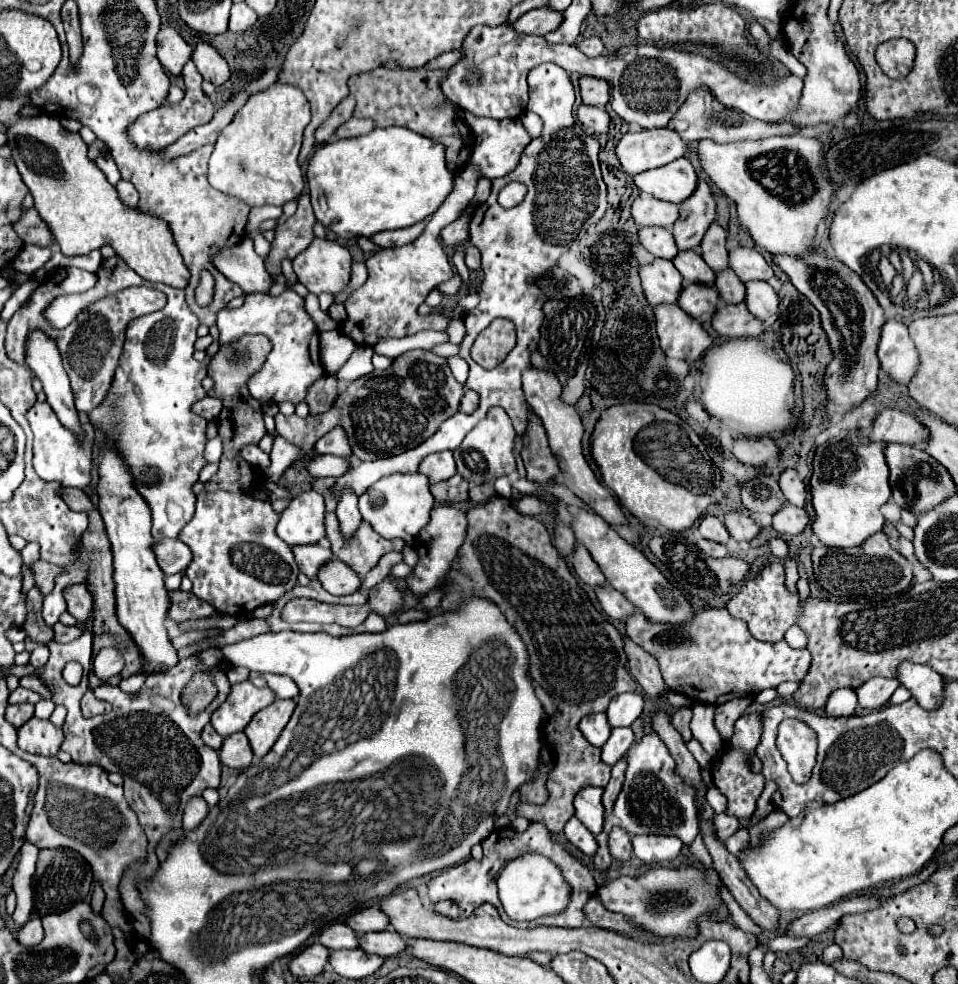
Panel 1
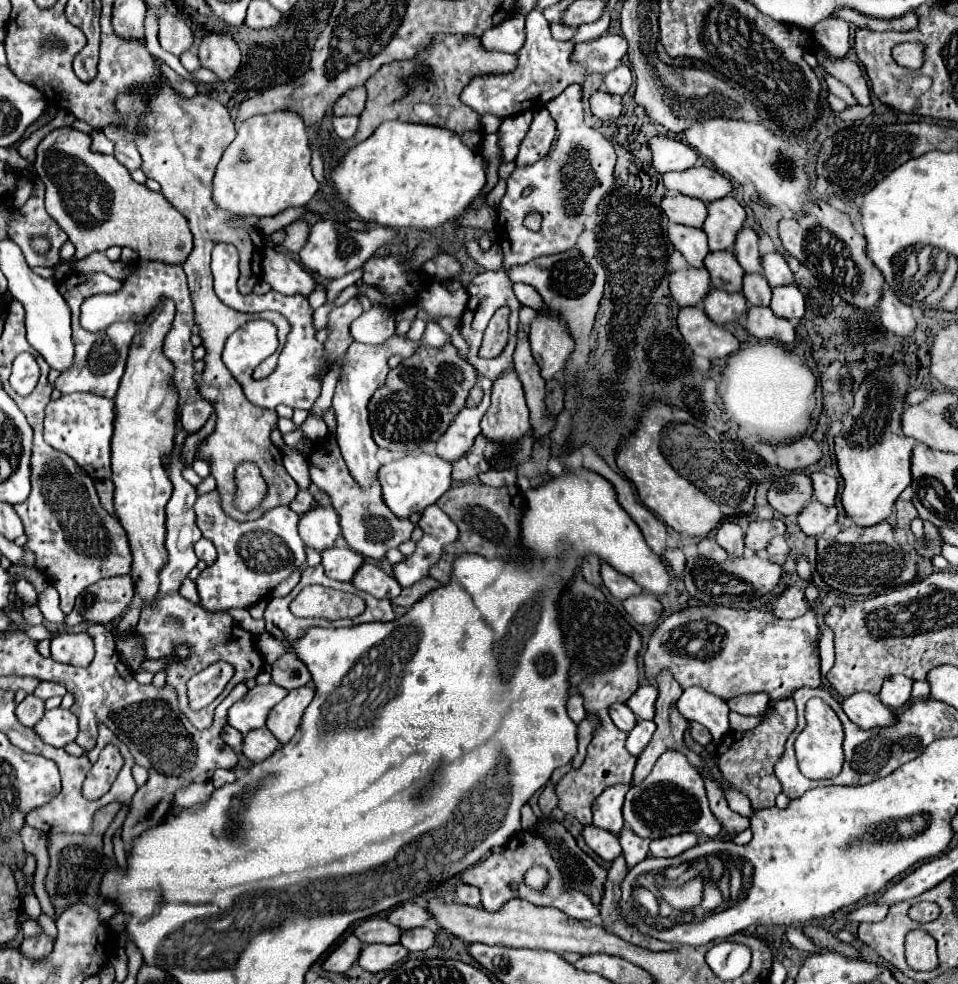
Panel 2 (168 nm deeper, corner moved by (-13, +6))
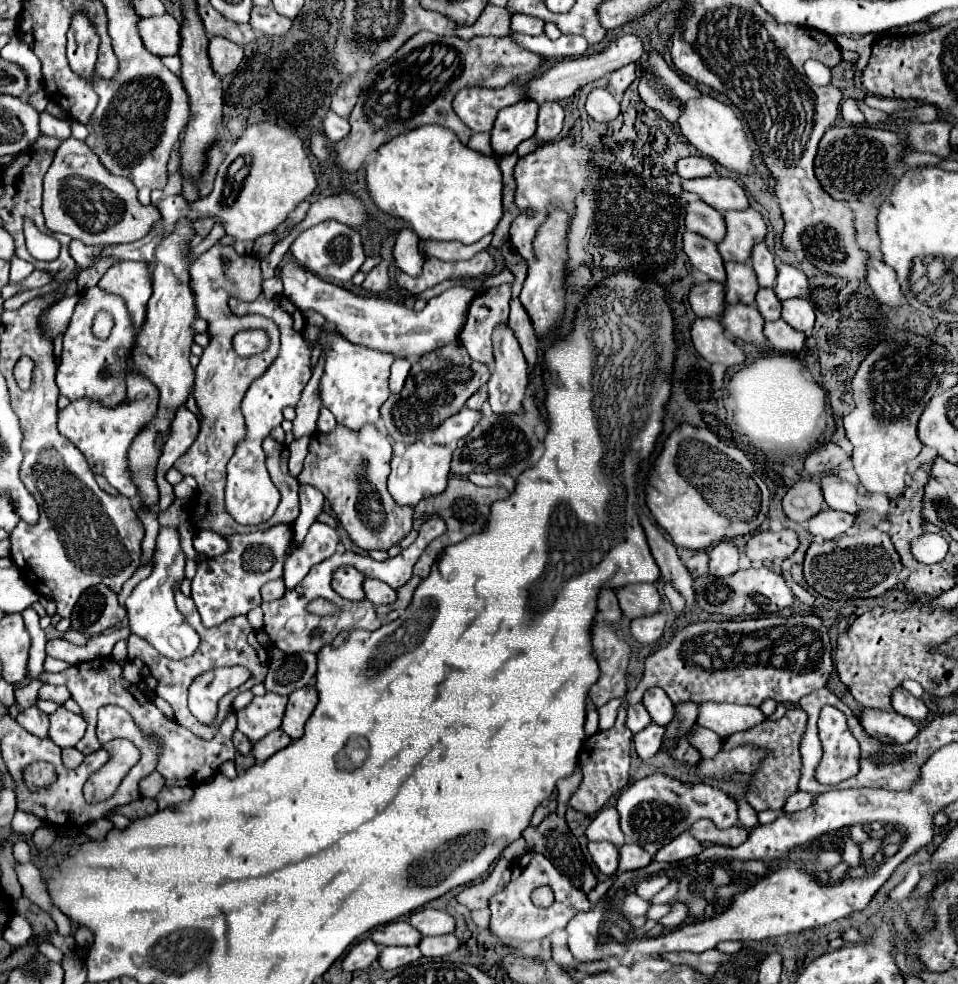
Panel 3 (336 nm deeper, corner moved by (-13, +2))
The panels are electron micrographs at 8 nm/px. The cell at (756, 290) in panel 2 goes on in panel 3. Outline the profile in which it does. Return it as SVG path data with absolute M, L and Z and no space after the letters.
M759 288L755 304L757 304L757 310L761 312L761 316L765 320L777 320L777 318L781 318L781 302L777 300L777 296L775 296L773 290Z

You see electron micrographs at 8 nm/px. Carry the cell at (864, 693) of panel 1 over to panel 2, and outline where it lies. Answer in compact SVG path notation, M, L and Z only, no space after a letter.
M899 674L891 676L883 684L883 690L879 692L879 698L883 700L885 706L889 706L893 710L899 710L911 698L911 684L913 684L913 680L909 680L907 676L899 676Z

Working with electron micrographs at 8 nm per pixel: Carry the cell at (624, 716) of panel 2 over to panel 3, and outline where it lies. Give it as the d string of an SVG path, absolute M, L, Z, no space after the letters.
M633 704L633 706L627 708L627 722L625 722L625 726L627 726L633 734L641 732L647 724L651 724L651 716L649 716L649 712L645 710L643 704Z

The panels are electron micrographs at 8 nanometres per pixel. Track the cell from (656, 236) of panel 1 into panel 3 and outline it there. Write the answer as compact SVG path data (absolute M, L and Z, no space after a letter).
M685 232L683 234L683 250L689 256L693 268L707 274L709 280L725 282L723 258L719 256L715 242L707 240L695 232Z

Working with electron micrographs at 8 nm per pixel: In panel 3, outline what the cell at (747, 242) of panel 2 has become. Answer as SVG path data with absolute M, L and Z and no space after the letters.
M759 242L759 246L755 246L753 254L751 254L751 266L757 274L757 282L761 288L771 288L777 276L775 264L773 264L773 254L767 250L765 242Z

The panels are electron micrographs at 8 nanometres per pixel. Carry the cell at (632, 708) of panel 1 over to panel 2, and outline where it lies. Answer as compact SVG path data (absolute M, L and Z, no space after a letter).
M653 684L639 686L639 690L627 700L627 706L635 710L635 714L643 720L653 720L655 718L655 700L657 700L659 690Z

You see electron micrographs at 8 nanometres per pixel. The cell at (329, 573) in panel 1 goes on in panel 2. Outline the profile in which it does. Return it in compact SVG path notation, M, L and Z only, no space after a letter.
M367 564L359 568L359 574L355 574L353 578L353 586L357 590L363 590L375 598L387 598L393 600L401 594L401 586L395 582L393 576L385 574L379 566L375 564Z

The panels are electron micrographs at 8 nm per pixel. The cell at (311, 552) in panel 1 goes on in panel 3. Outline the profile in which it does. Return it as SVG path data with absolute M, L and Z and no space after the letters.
M341 566L339 570L335 570L331 586L339 596L343 596L347 600L363 600L365 598L363 580L365 580L365 576L359 574L359 570L355 566Z

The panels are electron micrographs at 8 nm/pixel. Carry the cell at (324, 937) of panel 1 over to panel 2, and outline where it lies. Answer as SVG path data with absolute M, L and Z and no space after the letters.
M375 916L375 918L367 918L363 920L353 934L363 942L363 944L373 944L373 942L383 942L383 944L397 944L403 930L395 924L391 924L387 918L383 916Z

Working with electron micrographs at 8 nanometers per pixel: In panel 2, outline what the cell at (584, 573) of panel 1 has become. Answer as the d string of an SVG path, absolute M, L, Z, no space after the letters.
M605 562L601 564L601 578L603 578L603 584L607 586L607 590L613 594L613 598L617 600L627 600L631 596L637 596L643 592L643 588L633 582L631 578L619 574L615 568L607 566Z

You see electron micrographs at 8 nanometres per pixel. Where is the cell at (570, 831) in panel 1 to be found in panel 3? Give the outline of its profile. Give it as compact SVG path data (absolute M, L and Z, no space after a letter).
M589 842L589 852L593 856L593 862L605 876L615 874L619 862L619 852L615 846L611 846L609 842Z

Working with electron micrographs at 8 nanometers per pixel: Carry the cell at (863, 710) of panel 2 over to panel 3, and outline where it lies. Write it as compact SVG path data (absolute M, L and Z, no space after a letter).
M863 708L859 724L863 726L863 730L867 730L867 734L883 742L909 742L919 732L919 724L915 724L911 718L897 714L893 708Z

